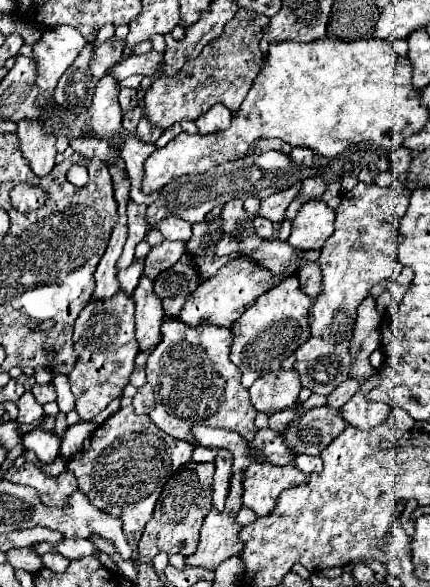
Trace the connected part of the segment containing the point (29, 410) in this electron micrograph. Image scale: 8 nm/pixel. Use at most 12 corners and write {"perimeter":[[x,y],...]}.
{"perimeter":[[31,392],[19,398],[17,422],[31,424],[43,416],[43,406]]}

